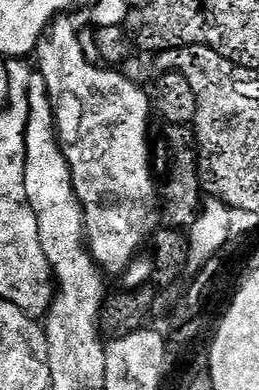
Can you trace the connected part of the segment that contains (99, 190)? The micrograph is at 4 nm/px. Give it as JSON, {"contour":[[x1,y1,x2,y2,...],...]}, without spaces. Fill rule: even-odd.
{"contour":[[58,17,50,23,44,39,37,45,35,59,41,62,39,73,47,81,53,119,57,123,57,142,71,169,73,188,85,215,89,254,106,276,117,275,128,269,133,254,144,243,146,246,159,223,159,187,153,184,153,171,149,168,151,99,144,95,145,91,140,86,121,75,120,70,85,58,83,45,79,45,79,27,69,19,72,18]]}

